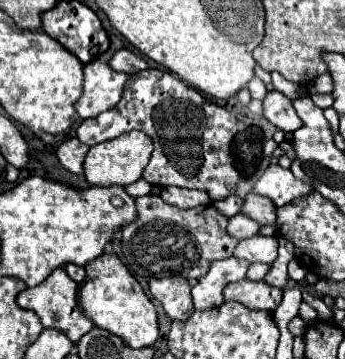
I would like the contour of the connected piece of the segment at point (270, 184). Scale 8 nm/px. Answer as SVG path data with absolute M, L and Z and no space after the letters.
M270 165L254 185L254 193L270 197L278 207L288 205L298 197L306 197L312 191L314 187L310 183L296 179L290 169L282 169L280 165Z

